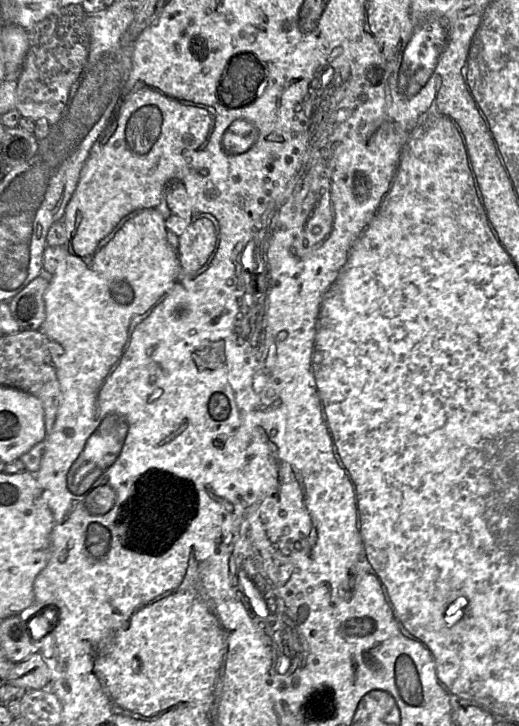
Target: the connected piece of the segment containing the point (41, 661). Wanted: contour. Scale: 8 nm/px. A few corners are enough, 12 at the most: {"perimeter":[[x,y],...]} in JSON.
{"perimeter":[[36,652],[15,664],[4,683],[50,686],[50,667]]}

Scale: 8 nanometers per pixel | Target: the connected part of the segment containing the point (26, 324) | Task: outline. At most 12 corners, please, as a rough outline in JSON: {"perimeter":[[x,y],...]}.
{"perimeter":[[49,277],[8,301],[21,330],[41,330]]}

